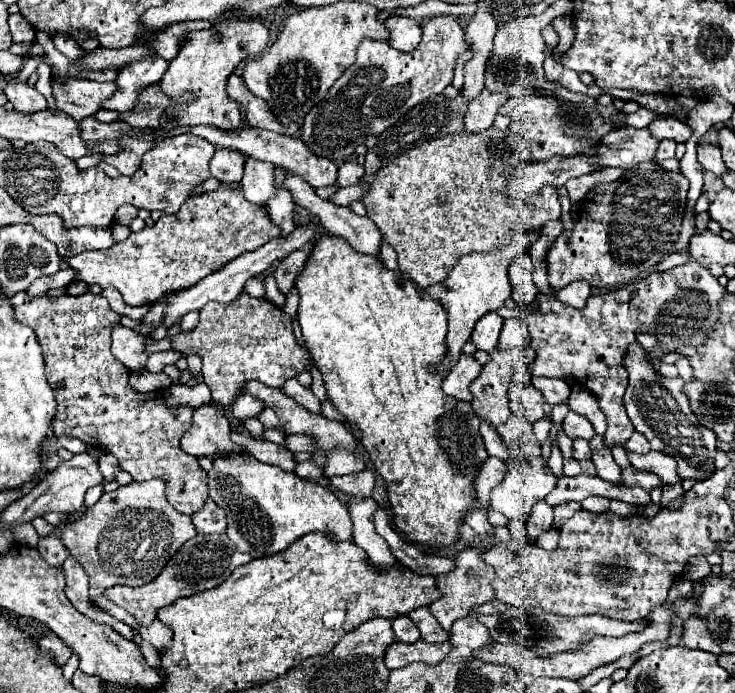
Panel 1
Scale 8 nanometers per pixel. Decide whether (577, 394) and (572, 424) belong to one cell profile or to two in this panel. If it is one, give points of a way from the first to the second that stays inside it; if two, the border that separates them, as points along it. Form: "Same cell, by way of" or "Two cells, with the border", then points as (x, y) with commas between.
Two cells, with the border (570, 410), (574, 411), (575, 413), (578, 413), (579, 415), (585, 416), (593, 424), (596, 434)

